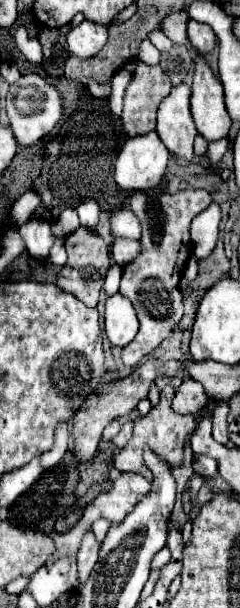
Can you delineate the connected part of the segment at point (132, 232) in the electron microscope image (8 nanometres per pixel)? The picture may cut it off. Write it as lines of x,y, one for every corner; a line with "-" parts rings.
127,206
113,210
113,214
111,214
111,238
113,240
119,240
119,238
137,240
139,236
141,236
141,224
139,224
137,216

